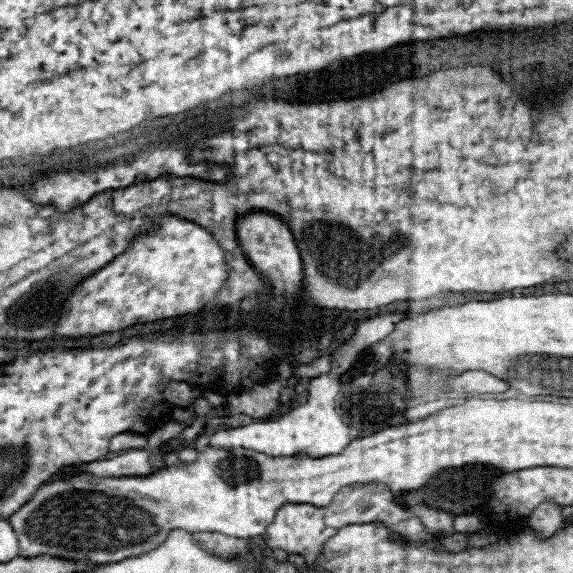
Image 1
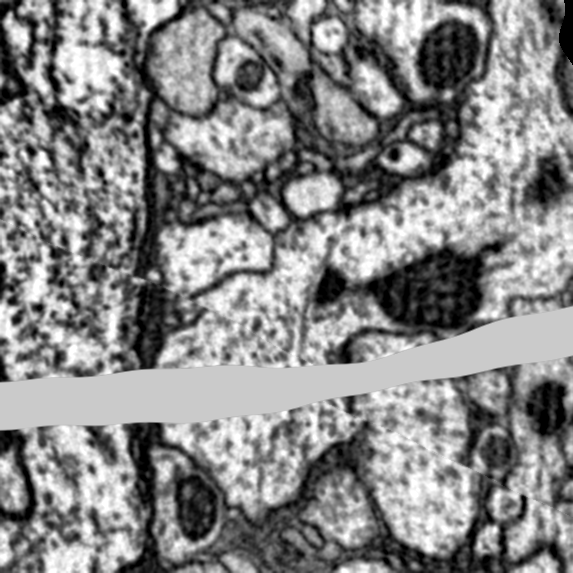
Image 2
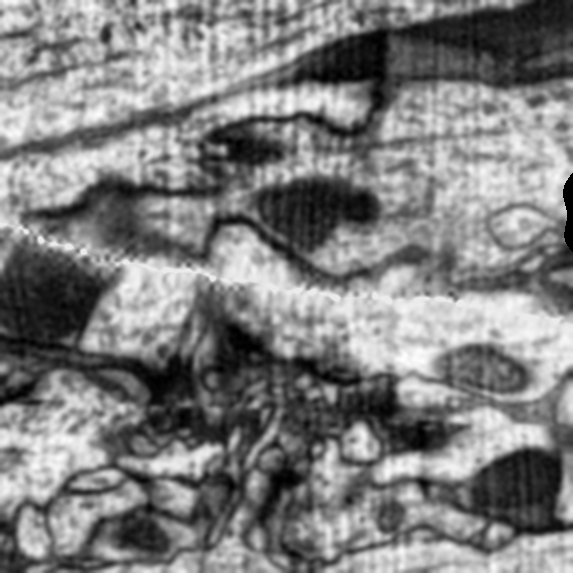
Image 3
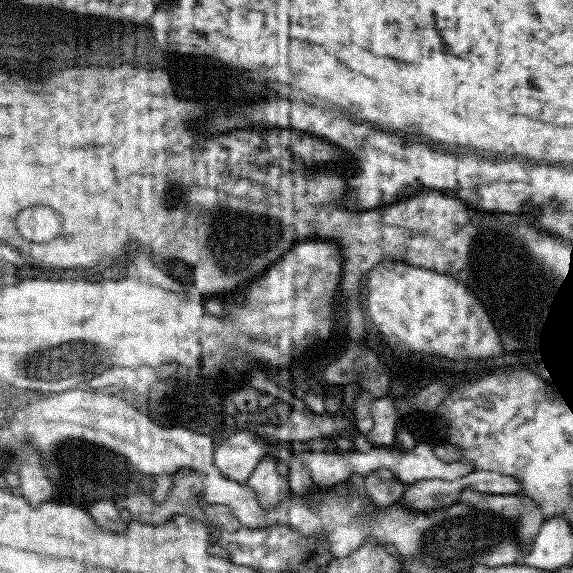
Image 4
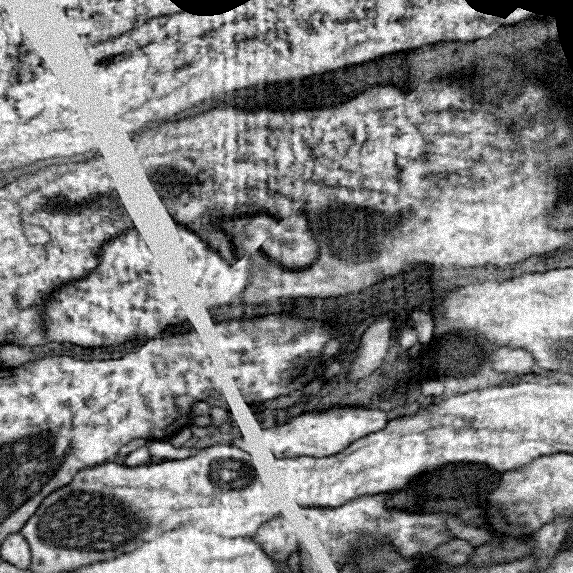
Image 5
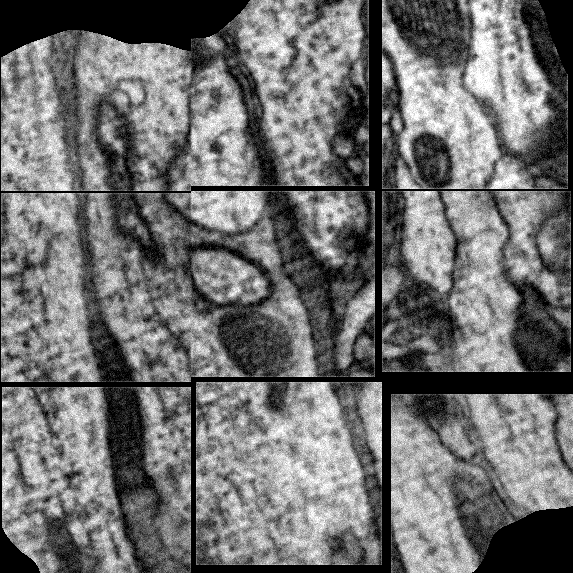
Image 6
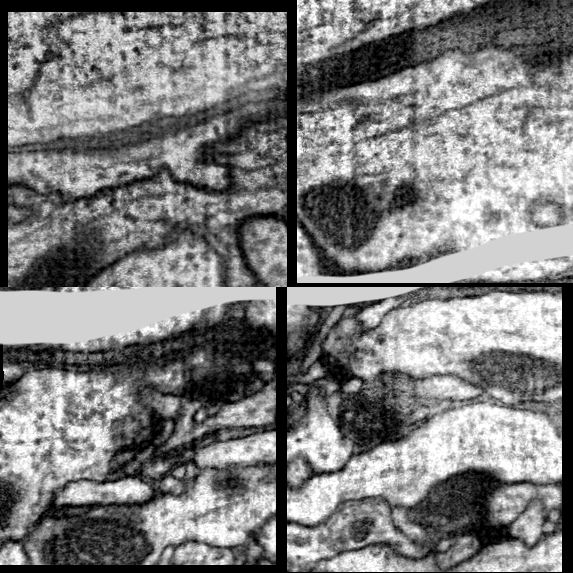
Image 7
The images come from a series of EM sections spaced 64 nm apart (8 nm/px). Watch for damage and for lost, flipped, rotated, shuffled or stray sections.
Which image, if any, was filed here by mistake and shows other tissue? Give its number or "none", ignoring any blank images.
2

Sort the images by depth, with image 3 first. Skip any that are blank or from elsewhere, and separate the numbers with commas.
3, 4, 7, 1, 6, 5

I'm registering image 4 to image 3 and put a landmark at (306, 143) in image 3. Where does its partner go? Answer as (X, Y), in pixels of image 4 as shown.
(239, 156)

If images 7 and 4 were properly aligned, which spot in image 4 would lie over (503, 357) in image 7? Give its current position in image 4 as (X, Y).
(60, 349)

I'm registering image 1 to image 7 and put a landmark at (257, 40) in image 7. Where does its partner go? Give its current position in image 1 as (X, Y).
(254, 32)

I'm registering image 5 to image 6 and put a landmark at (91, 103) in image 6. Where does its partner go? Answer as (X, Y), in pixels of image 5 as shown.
(23, 196)

